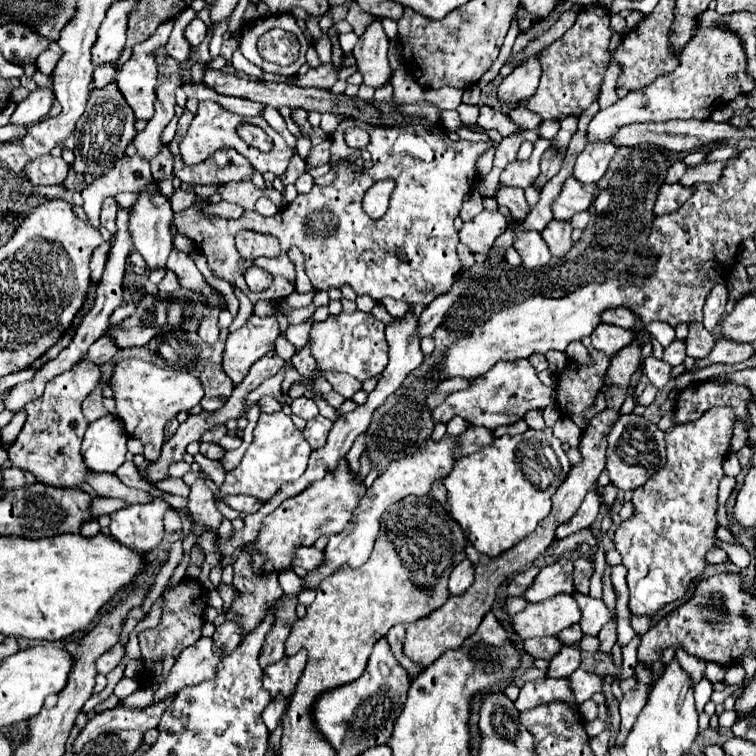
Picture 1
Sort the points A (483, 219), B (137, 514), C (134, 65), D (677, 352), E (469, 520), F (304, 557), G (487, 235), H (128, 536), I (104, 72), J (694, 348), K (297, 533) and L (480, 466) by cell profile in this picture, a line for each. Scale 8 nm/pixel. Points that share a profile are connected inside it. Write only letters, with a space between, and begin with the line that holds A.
A G
B H
C
D
E L
F
I
J
K

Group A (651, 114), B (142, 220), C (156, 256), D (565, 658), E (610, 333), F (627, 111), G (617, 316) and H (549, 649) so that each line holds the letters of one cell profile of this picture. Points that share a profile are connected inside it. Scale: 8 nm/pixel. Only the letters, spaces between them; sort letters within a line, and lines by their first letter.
A F
B C
D
E
G
H

